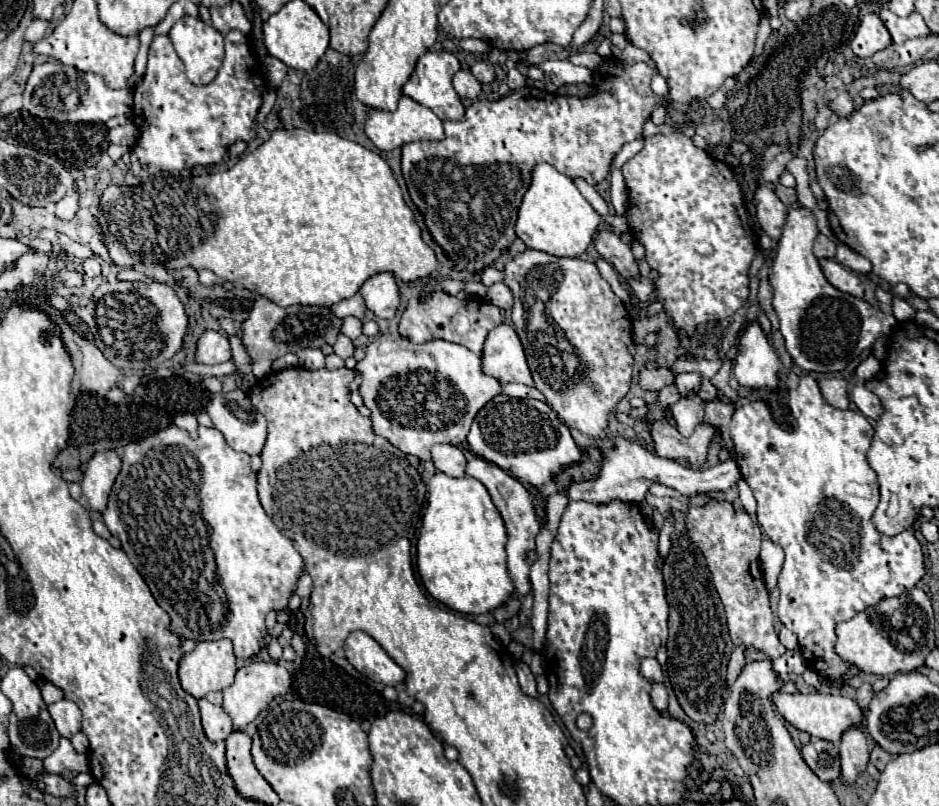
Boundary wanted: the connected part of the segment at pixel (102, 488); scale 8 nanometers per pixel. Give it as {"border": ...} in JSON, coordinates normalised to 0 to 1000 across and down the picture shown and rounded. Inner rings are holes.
{"border":[[[121,557],[100,562],[98,569],[92,574],[87,609],[98,632],[109,634],[113,629],[115,612],[121,602],[121,594],[128,587],[128,579],[130,579],[130,569]]]}

